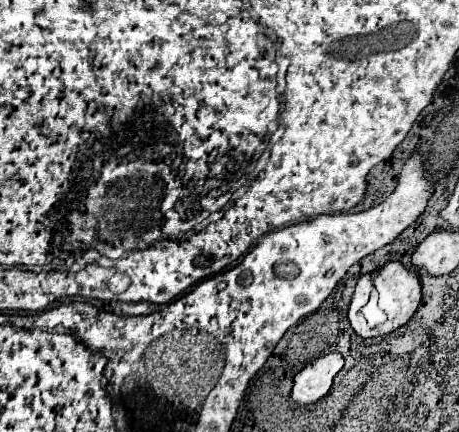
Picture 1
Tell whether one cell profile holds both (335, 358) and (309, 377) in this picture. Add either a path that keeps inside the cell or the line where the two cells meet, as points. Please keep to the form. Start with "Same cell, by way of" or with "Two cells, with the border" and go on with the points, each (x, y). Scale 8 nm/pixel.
Same cell, by way of (323, 368)

